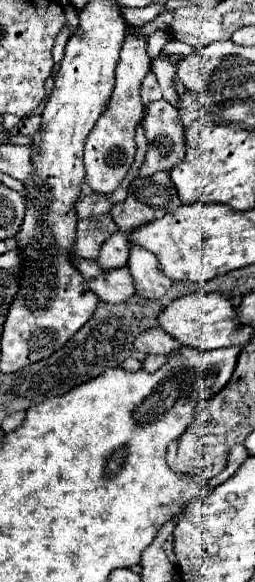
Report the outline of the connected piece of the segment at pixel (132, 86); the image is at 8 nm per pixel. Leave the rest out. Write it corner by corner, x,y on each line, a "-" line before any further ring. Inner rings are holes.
130,26
120,52
120,62
116,66
116,86
110,98
110,104
86,138
86,148
84,148
86,182
94,192
100,192
100,194
112,194
120,186
136,154
134,128
144,114
144,104
140,100
140,84
142,84
142,78
150,72
148,36
142,36
140,30
142,30
140,26

